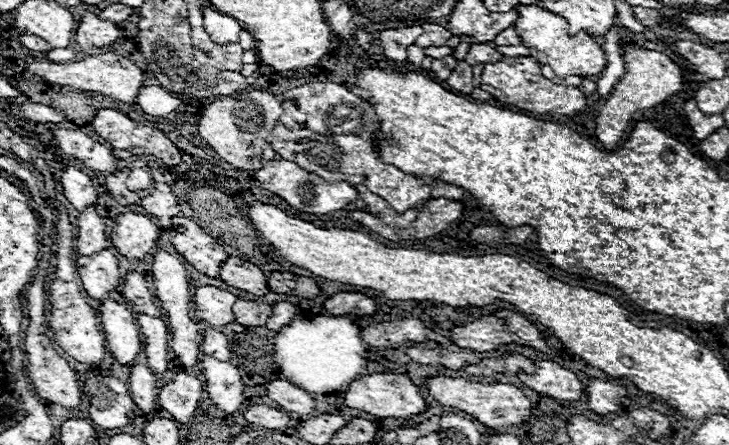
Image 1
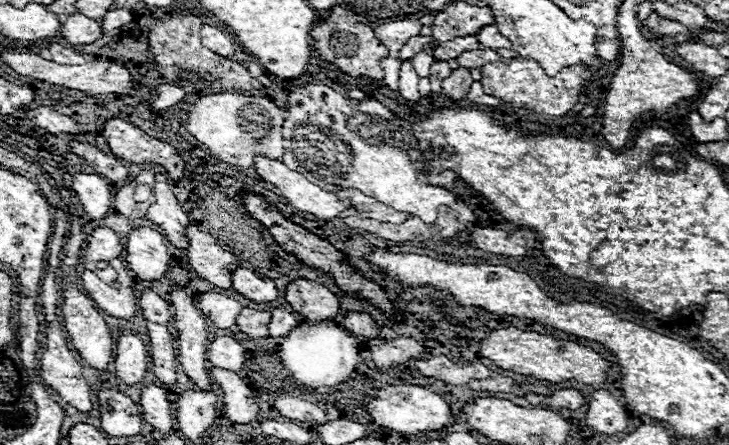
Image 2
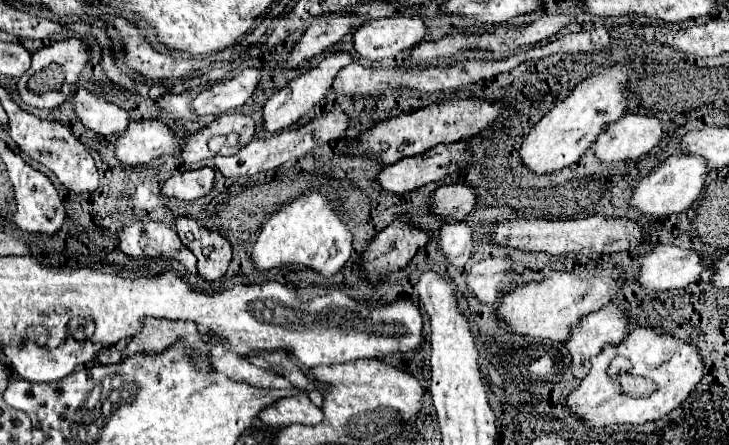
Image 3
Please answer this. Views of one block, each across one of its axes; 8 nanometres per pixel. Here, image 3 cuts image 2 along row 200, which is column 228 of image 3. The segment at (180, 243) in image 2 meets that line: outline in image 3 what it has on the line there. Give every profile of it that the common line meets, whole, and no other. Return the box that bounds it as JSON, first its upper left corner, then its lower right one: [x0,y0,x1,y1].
[214,108,348,178]

